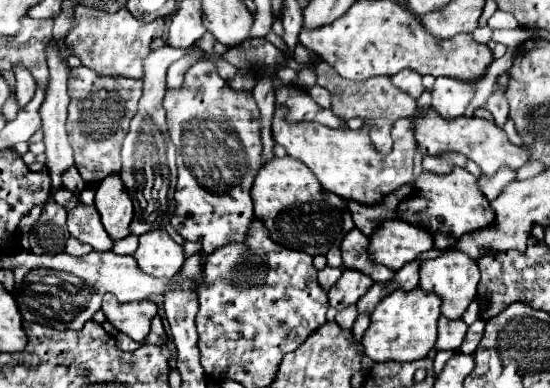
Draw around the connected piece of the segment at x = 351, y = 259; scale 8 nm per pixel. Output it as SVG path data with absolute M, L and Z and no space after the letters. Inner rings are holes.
M356 228L350 230L342 244L340 244L340 250L342 250L342 260L344 260L344 268L348 270L358 270L366 276L374 276L374 272L380 272L382 276L380 278L372 278L374 282L388 282L390 276L394 274L390 268L386 266L374 266L370 262L370 258L366 258L366 236L362 236Z

